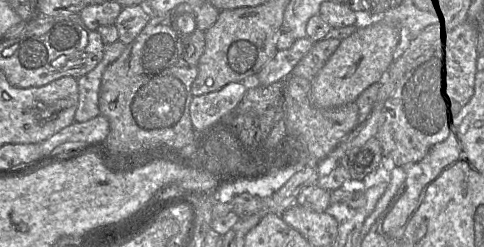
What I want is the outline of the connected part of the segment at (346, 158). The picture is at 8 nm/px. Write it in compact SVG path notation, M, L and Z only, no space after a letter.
M371 138L364 145L353 148L344 155L339 165L348 172L350 180L360 181L376 170L382 159L380 142L377 138Z

